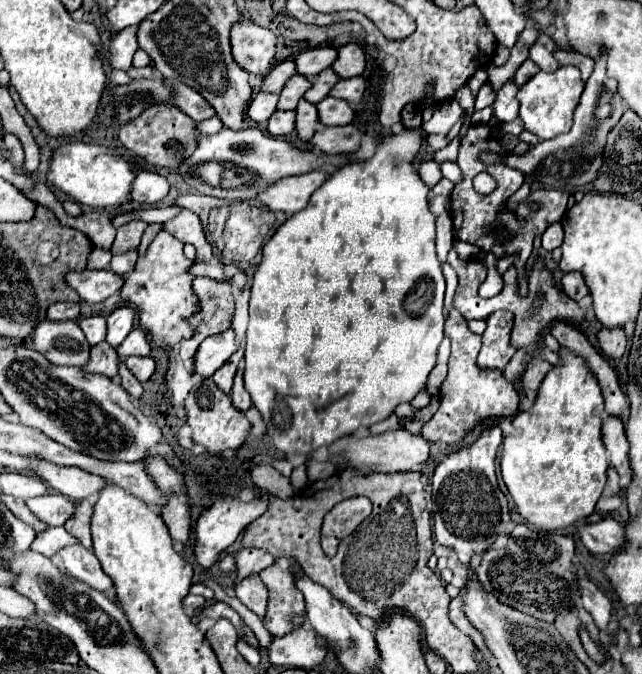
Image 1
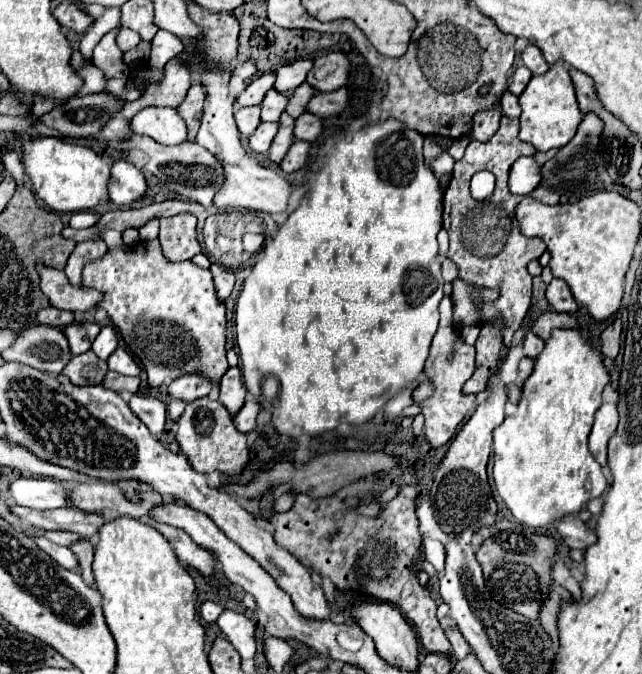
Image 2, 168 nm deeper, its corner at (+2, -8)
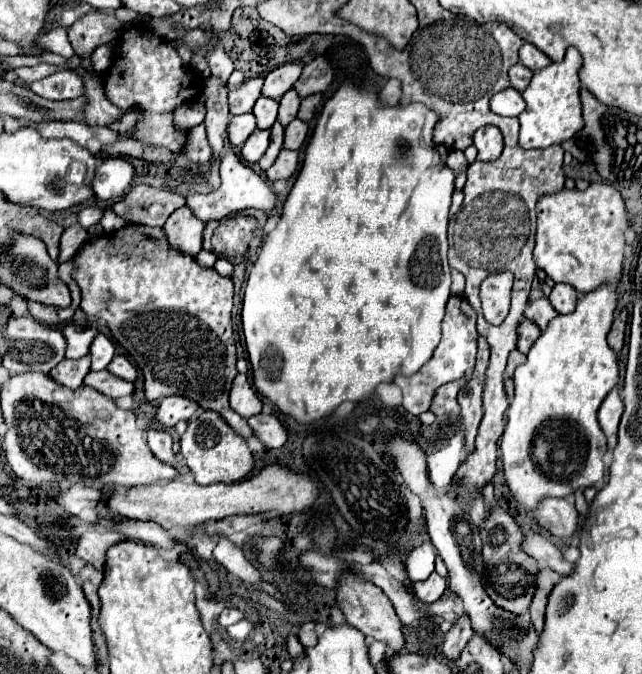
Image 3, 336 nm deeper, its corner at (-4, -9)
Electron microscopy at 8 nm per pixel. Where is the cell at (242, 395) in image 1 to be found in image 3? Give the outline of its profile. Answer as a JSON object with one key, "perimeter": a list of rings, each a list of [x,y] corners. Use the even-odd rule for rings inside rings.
{"perimeter":[[[260,413],[260,415],[254,415],[248,419],[250,427],[254,429],[254,435],[268,447],[268,449],[280,449],[286,439],[288,439],[288,433],[286,433],[286,427],[274,417],[274,415],[268,415],[268,413]]]}

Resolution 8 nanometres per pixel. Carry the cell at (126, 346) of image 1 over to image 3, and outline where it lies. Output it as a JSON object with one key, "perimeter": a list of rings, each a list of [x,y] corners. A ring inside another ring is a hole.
{"perimeter":[[[116,355],[114,361],[110,361],[108,371],[124,381],[136,381],[136,369],[124,355]]]}

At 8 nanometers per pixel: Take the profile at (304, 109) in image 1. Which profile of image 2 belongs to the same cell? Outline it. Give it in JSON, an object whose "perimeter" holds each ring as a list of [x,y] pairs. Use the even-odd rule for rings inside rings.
{"perimeter":[[[284,112],[282,118],[280,118],[280,130],[278,130],[278,136],[274,138],[272,148],[270,148],[270,152],[268,152],[270,160],[276,162],[276,164],[282,162],[282,158],[288,154],[288,148],[294,144],[294,136],[292,136],[294,122],[296,122],[296,120],[294,120],[292,116],[288,116],[286,112]]]}

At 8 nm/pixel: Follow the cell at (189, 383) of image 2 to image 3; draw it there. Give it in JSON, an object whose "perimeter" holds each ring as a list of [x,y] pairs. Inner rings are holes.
{"perimeter":[[[172,395],[162,399],[162,403],[158,405],[154,423],[158,425],[158,429],[172,429],[178,421],[188,421],[196,409],[198,405],[194,401],[180,395]]]}

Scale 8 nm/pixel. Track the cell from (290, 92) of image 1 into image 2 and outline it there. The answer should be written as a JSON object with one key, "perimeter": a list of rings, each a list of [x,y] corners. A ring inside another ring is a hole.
{"perimeter":[[[276,90],[268,92],[262,102],[262,114],[260,114],[262,122],[278,122],[286,106],[288,106],[288,96],[284,96]]]}

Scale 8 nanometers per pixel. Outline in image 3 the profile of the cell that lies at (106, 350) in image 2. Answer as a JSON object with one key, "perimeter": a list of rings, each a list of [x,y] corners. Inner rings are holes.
{"perimeter":[[[96,335],[92,345],[90,345],[90,371],[102,371],[108,367],[108,363],[112,361],[116,353],[116,345],[106,337],[106,335]]]}

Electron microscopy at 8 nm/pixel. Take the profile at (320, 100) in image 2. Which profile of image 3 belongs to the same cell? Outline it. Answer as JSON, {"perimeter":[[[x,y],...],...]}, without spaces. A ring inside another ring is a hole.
{"perimeter":[[[316,93],[316,95],[310,95],[310,97],[304,97],[302,103],[300,103],[300,111],[296,117],[300,117],[302,121],[310,123],[316,119],[316,113],[318,113],[318,105],[322,101],[322,95]]]}

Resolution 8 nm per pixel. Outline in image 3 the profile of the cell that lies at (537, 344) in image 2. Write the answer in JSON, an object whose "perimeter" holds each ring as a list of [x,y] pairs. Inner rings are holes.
{"perimeter":[[[522,319],[518,325],[518,349],[522,353],[528,353],[528,349],[532,347],[534,339],[538,339],[540,329],[538,325],[534,325],[530,319]]]}

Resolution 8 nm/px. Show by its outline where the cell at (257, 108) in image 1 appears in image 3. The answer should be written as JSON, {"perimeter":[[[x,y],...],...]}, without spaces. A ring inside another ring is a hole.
{"perimeter":[[[252,113],[236,115],[230,119],[230,125],[228,125],[228,141],[234,147],[240,147],[246,141],[246,137],[250,137],[250,133],[254,129],[256,129],[256,121],[254,121]]]}

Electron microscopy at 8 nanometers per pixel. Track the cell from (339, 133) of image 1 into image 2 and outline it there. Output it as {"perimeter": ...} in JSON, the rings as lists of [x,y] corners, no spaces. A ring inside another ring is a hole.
{"perimeter":[[[296,140],[296,142],[292,144],[290,152],[286,154],[286,158],[280,162],[280,168],[282,168],[284,172],[296,172],[296,170],[300,170],[300,168],[306,166],[306,162],[308,162],[310,148],[312,148],[310,142]]]}

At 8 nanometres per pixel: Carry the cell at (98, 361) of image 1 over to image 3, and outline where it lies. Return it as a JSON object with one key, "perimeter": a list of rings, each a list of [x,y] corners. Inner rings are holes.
{"perimeter":[[[86,355],[86,357],[76,359],[76,361],[72,361],[72,359],[62,359],[62,361],[54,367],[54,371],[50,371],[50,377],[52,377],[56,383],[64,385],[64,387],[78,389],[78,387],[82,387],[82,381],[84,381],[84,377],[86,377],[88,371],[90,371],[90,357]]]}

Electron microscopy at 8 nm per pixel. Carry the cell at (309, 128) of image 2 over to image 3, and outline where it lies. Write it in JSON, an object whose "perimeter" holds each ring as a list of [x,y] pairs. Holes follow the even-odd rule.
{"perimeter":[[[294,119],[284,129],[284,149],[300,149],[306,137],[308,137],[308,125],[300,119]]]}

